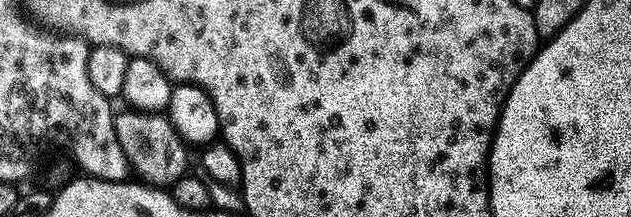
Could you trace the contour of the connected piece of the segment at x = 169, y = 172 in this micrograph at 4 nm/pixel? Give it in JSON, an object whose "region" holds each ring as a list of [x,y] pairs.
{"region":[[[129,108],[114,115],[114,135],[124,156],[127,167],[134,170],[143,183],[155,188],[173,184],[177,178],[183,177],[186,170],[186,149],[177,138],[169,121],[158,112],[139,112]]]}

